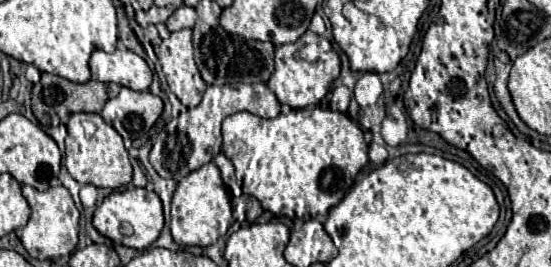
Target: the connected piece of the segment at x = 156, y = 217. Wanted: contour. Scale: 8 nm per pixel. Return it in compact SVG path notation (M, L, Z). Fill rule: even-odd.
M123 189L113 191L93 213L93 227L115 245L125 245L137 251L145 251L163 229L161 199L153 191Z

